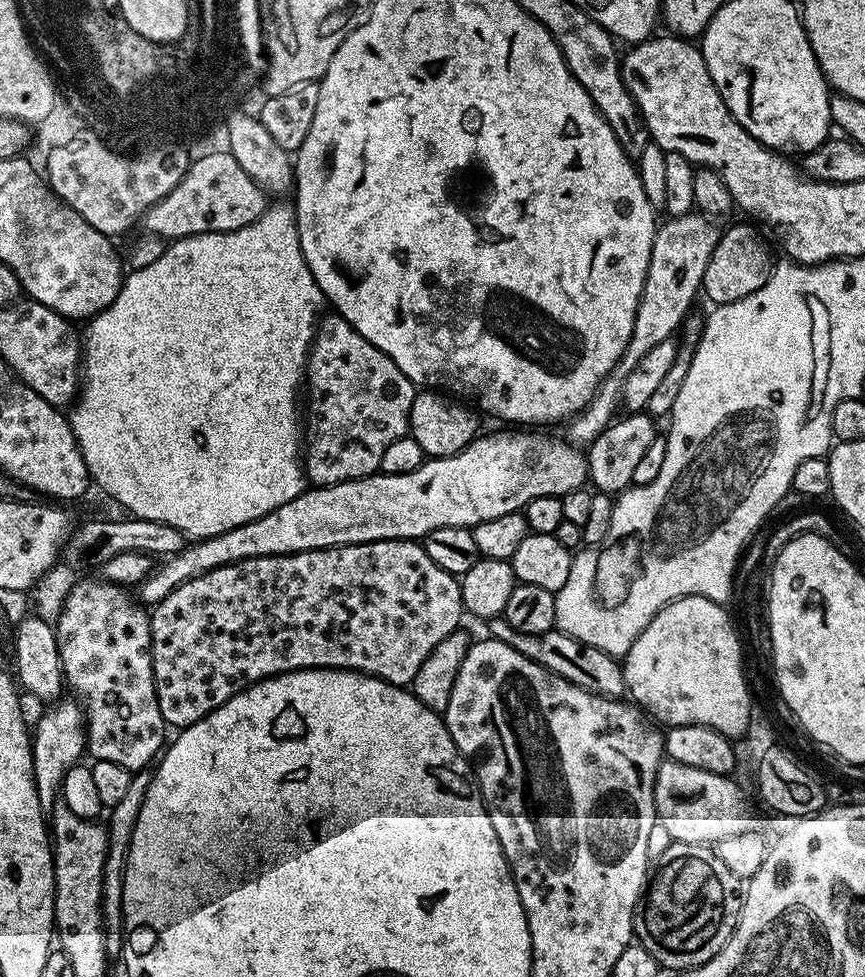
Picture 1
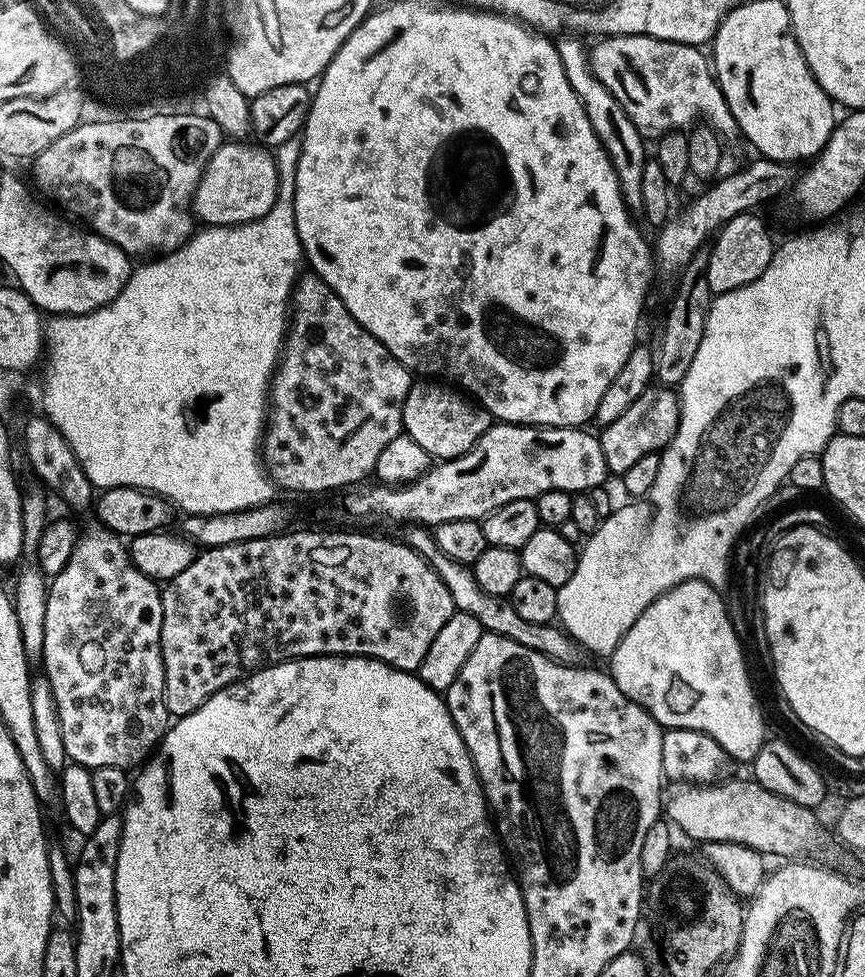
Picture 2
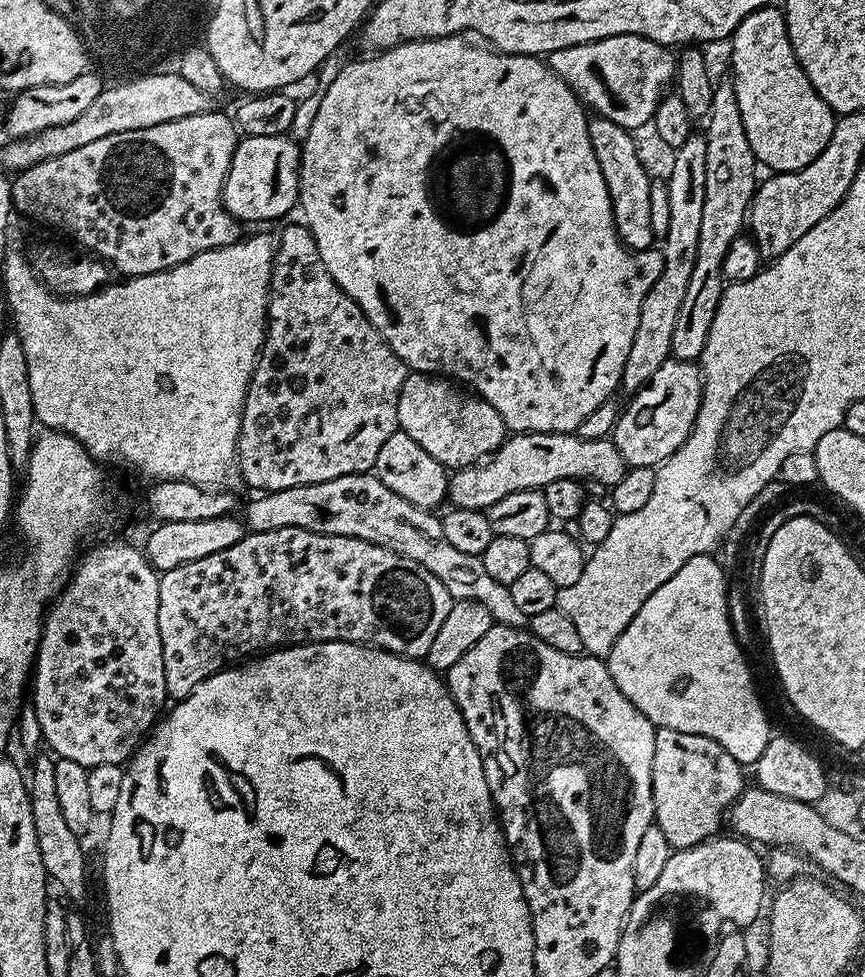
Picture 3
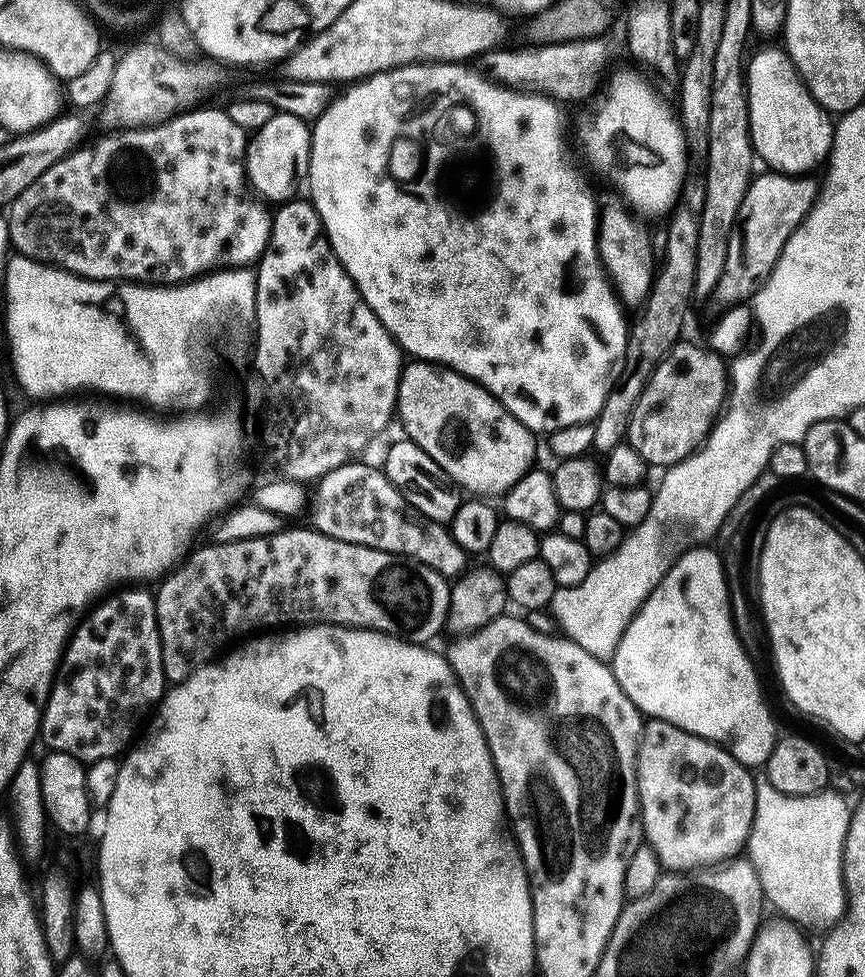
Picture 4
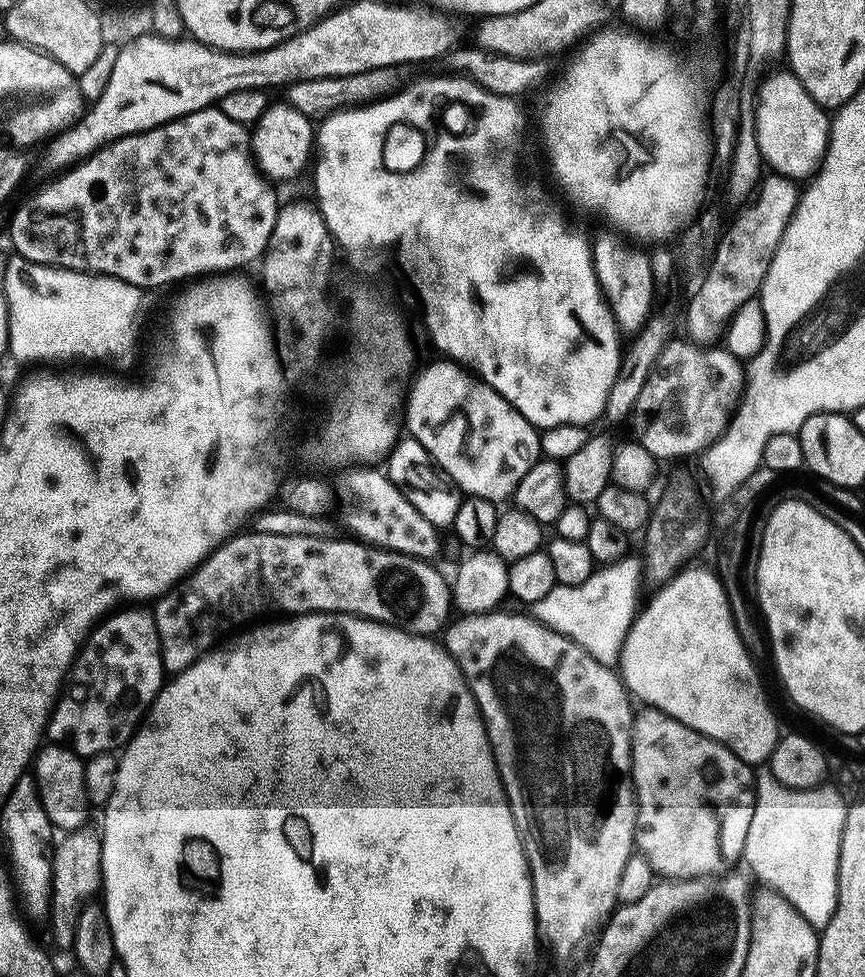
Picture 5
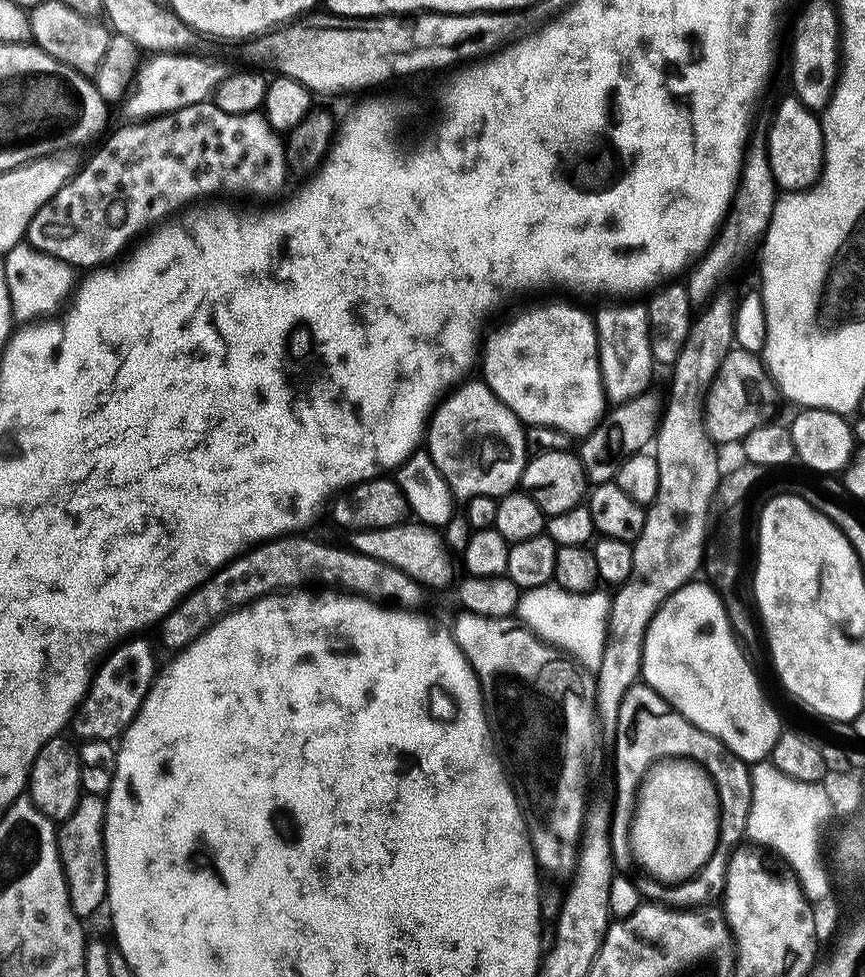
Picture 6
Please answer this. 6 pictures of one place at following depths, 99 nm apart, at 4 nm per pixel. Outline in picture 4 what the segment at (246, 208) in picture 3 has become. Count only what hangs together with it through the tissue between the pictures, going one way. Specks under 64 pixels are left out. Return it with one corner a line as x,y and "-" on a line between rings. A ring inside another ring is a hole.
277,111
270,122
266,122
266,126
251,133
246,144
244,170
251,191
265,201
283,202
293,199
297,195
296,179
299,176
300,179
307,177
311,149
312,133
309,125
294,114

